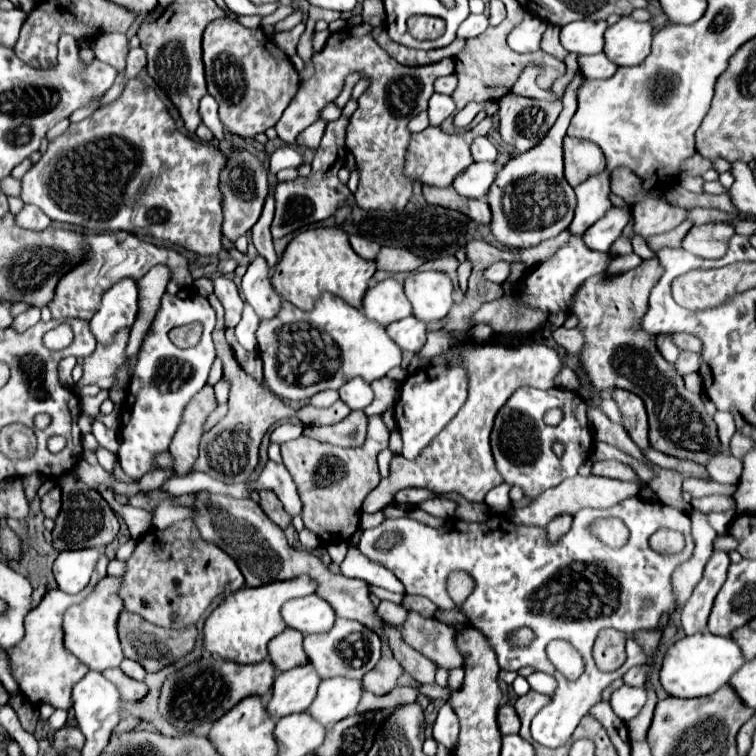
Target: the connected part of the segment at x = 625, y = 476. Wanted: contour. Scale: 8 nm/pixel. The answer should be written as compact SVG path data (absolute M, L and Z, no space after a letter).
M594 461L594 463L592 463L592 473L594 473L594 475L600 475L600 477L620 479L620 481L632 481L632 483L638 483L642 489L646 487L646 485L640 483L638 475L636 475L630 467L618 463L618 461Z

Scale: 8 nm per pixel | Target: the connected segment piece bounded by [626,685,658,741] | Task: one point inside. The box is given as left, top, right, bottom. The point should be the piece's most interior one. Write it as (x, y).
(638, 727)

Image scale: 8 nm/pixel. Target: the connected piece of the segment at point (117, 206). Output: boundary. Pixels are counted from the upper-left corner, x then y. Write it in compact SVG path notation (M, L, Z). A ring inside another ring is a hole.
M130 79L120 99L80 123L72 123L62 137L48 145L42 159L24 175L20 197L24 203L40 207L52 221L80 225L86 231L144 231L200 255L218 255L222 249L218 191L222 167L224 155L218 149L180 133L158 95L140 79Z

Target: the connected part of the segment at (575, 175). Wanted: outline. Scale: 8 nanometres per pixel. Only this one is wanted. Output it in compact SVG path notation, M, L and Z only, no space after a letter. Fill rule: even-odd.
M566 137L564 139L564 171L572 187L604 171L604 153L592 141Z

